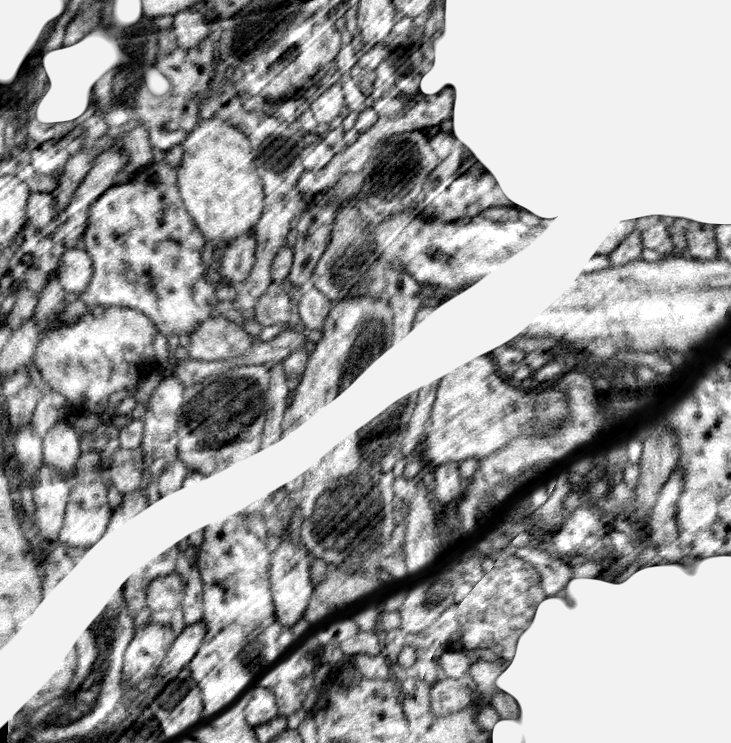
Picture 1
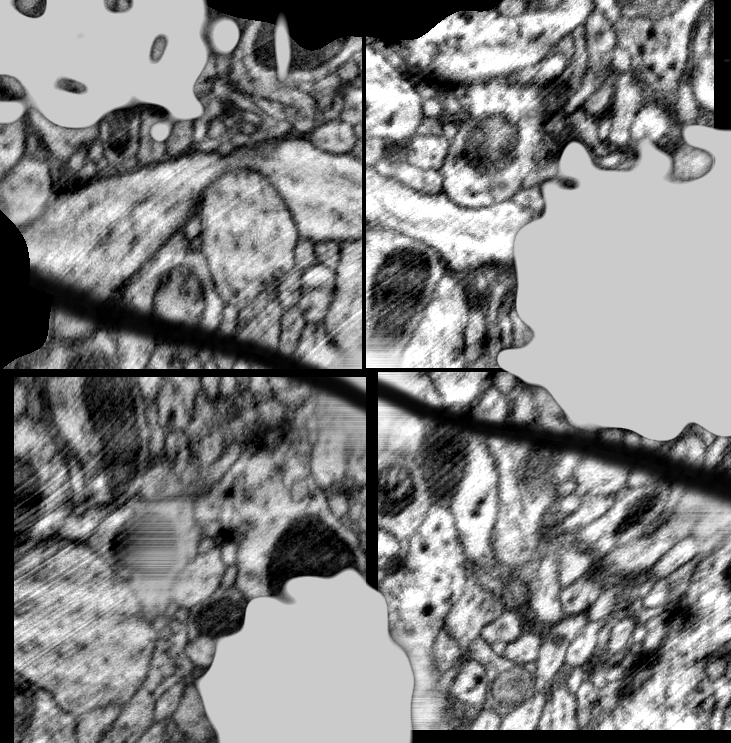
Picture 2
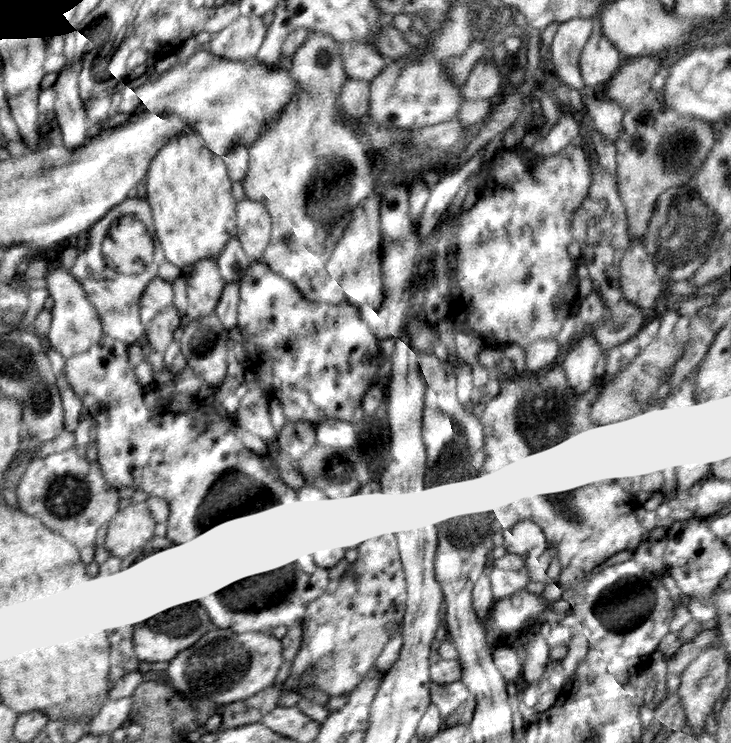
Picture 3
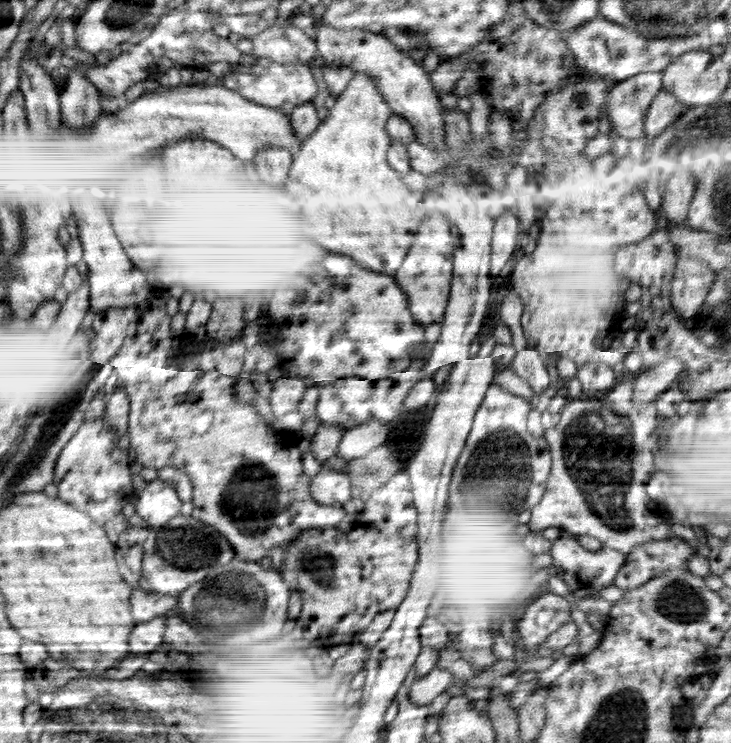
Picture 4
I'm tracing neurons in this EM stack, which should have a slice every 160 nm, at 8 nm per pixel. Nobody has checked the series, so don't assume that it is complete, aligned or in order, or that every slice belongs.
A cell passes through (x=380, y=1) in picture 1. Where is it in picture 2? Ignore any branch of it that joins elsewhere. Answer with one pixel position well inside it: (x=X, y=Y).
(x=394, y=108)

